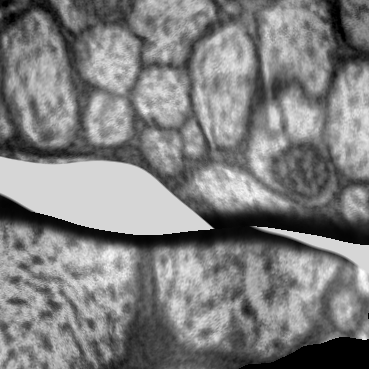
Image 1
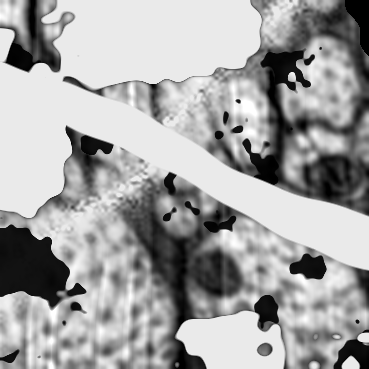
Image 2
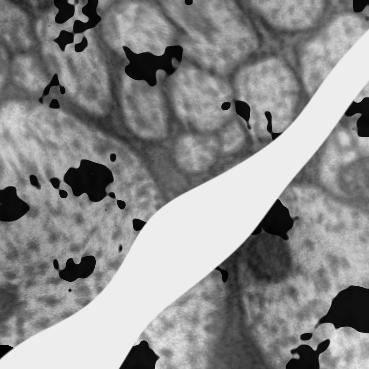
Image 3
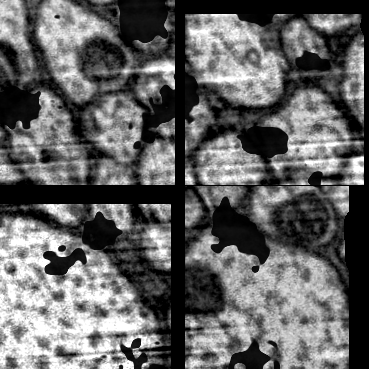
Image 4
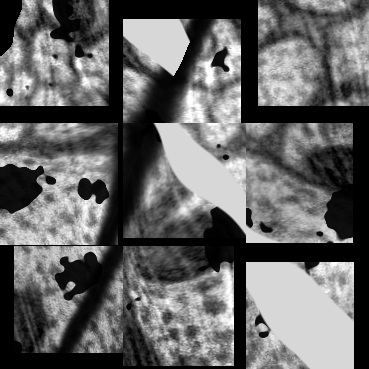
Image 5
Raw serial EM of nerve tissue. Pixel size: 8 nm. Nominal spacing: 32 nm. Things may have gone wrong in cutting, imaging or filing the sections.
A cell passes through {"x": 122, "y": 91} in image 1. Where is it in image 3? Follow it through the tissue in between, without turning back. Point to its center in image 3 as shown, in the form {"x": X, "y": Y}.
{"x": 135, "y": 31}

